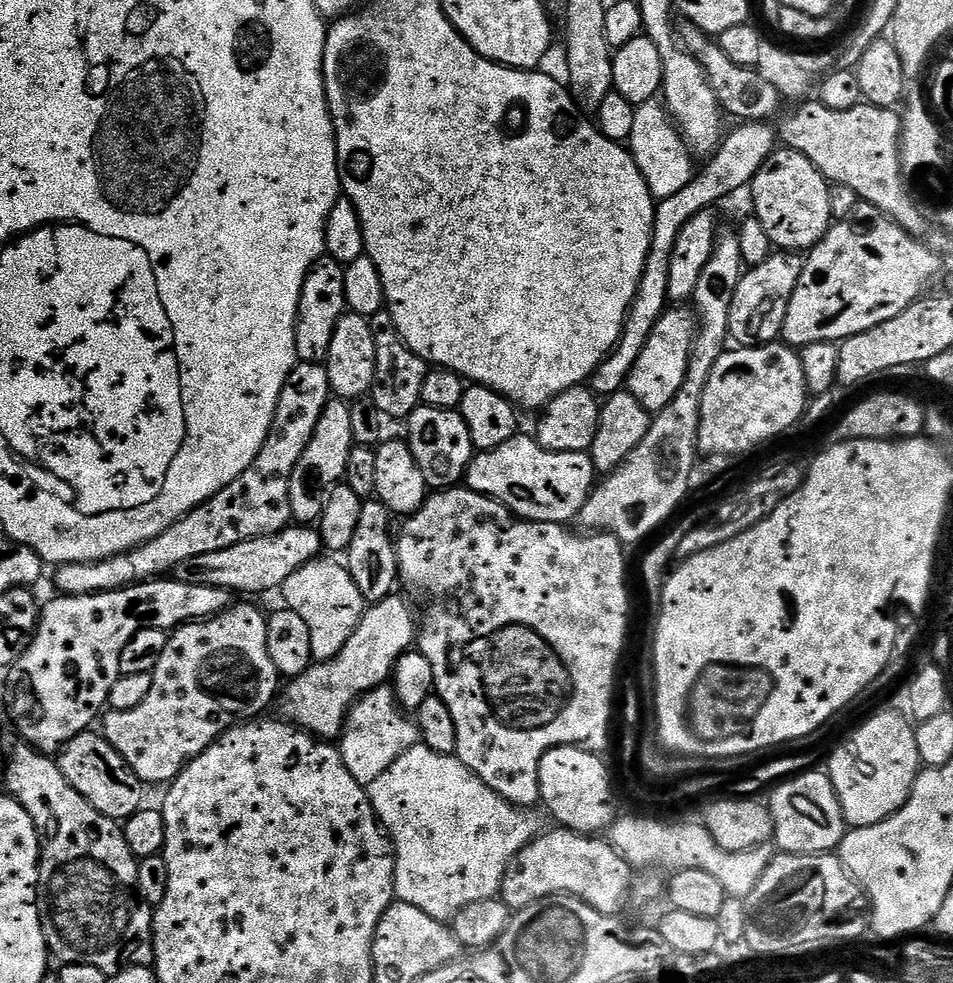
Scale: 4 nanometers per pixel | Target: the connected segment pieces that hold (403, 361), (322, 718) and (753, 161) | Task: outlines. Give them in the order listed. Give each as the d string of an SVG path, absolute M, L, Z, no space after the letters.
M381 310L370 319L376 359L370 399L374 406L378 406L381 417L393 416L394 419L403 421L415 408L421 407L422 382L428 377L430 365L405 346L404 339L398 334L392 315L387 310Z
M399 594L387 596L379 604L371 605L337 656L313 663L301 676L287 681L288 689L284 688L282 692L283 719L319 739L335 741L344 730L352 705L367 692L389 683L396 664L413 647L417 636L417 617L412 617L411 606Z
M744 122L736 127L740 128L734 129L733 132L731 129L721 139L720 147L712 153L710 159L705 163L709 164L701 172L699 169L693 175L690 183L682 186L682 190L678 190L678 194L670 194L670 198L657 203L656 213L654 214L654 230L652 231L652 241L650 242L650 254L646 258L646 266L642 270L642 278L638 282L636 297L628 311L628 319L624 322L620 341L612 347L612 353L594 370L590 381L590 387L596 393L597 397L607 398L613 396L613 394L621 391L627 385L630 370L634 370L634 362L638 362L638 354L642 354L642 350L650 338L650 330L654 330L658 318L669 307L670 258L674 254L674 242L678 242L678 234L682 234L682 226L686 226L686 222L690 222L690 218L694 218L698 213L709 211L713 207L711 204L716 204L719 200L724 200L727 196L734 195L739 188L747 189L751 185L752 179L758 174L758 170L762 170L762 166L769 160L772 153L777 151L778 132L771 123Z

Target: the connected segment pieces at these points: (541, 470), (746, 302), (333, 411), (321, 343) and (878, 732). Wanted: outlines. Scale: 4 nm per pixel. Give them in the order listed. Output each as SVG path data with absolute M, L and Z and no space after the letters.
M524 434L502 442L502 446L489 452L477 451L466 473L467 487L503 504L513 516L563 525L579 517L597 480L598 473L588 452L551 452L531 435Z
M776 250L761 265L749 267L741 275L738 290L734 290L734 302L730 302L729 337L737 345L755 348L771 344L781 339L786 310L790 306L790 298L794 294L794 286L798 286L798 278L802 278L805 257L798 252Z
M329 399L322 410L322 418L318 418L318 426L314 426L314 438L310 438L306 450L302 450L302 458L298 458L298 466L294 466L294 474L290 474L290 510L293 521L304 526L319 521L326 506L326 498L345 479L353 447L349 401Z
M323 255L312 263L306 274L296 315L296 358L305 364L324 364L330 354L330 342L334 342L334 326L346 315L345 265Z
M880 712L870 717L833 750L832 757L831 752L827 757L826 771L840 799L845 825L874 826L890 818L910 798L922 765L913 721L901 712Z

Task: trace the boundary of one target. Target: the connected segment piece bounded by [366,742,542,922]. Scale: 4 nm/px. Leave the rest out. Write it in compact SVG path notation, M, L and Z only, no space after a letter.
M422 742L406 750L390 770L378 774L366 791L396 854L395 899L402 904L418 906L422 914L430 914L435 920L451 921L453 916L470 906L470 902L497 899L500 881L510 862L542 831L535 811L519 808L490 790L490 786L486 786L486 782L482 782L482 778L471 772L456 755L443 756Z

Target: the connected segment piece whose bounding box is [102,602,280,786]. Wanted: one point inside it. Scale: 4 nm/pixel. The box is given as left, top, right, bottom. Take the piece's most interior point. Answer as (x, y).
(217, 673)

